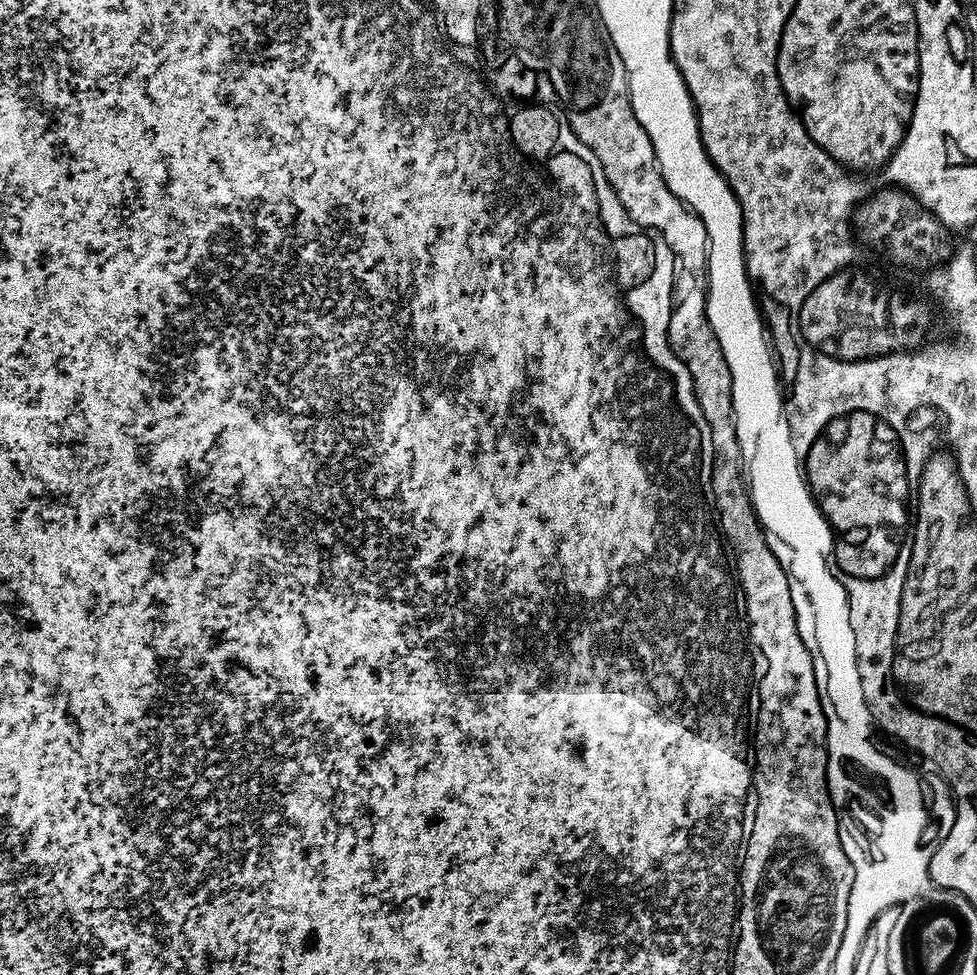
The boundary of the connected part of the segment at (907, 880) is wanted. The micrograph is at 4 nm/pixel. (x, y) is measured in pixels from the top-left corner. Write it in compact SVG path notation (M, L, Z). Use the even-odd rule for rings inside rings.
M828 700L827 706L824 708L824 717L828 719L828 734L826 743L828 746L828 793L832 796L832 804L836 808L836 821L838 822L838 830L840 831L840 841L842 842L842 850L846 850L846 858L850 858L850 862L854 866L854 886L850 886L850 906L846 906L846 934L842 934L842 946L848 950L852 948L854 954L862 954L865 951L864 939L866 941L870 936L870 929L876 919L890 907L896 905L907 905L907 900L919 901L923 893L928 891L928 860L934 858L934 850L936 845L941 844L946 834L950 834L950 826L954 826L954 818L956 817L956 805L952 799L952 793L943 776L933 774L923 780L920 776L910 776L910 772L906 765L895 764L888 756L880 756L880 752L876 748L872 748L872 731L874 732L872 714L868 708L856 708L856 720L836 720L836 716L832 716L832 700Z

